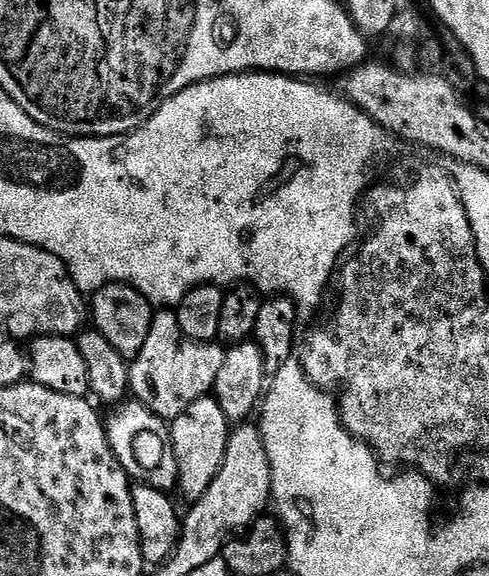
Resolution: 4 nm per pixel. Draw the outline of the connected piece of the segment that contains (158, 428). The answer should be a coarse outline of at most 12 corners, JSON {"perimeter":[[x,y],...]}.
{"perimeter":[[131,398],[105,420],[132,481],[180,487],[168,421]]}

